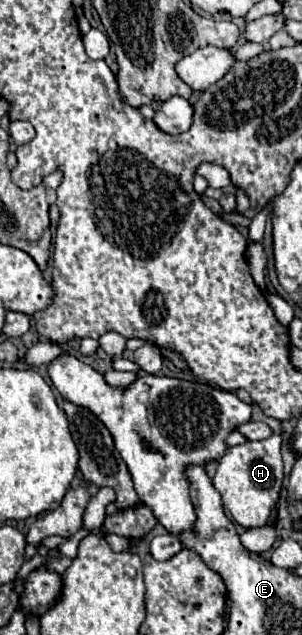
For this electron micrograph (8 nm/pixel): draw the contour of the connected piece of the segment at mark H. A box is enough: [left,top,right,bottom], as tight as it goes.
[212,433,284,529]

